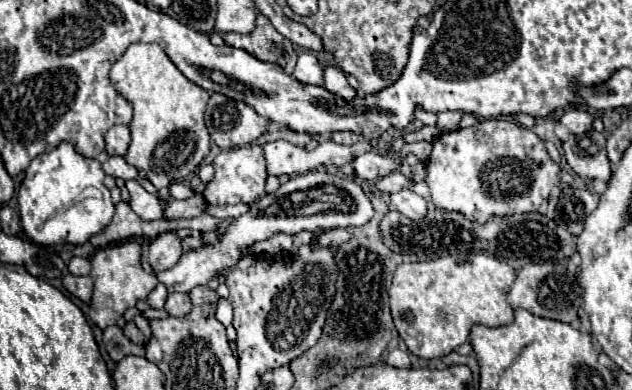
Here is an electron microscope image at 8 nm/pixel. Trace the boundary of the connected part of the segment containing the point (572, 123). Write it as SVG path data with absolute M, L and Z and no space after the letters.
M569 109L563 113L559 119L573 135L581 135L593 129L593 115L587 113L585 109Z

